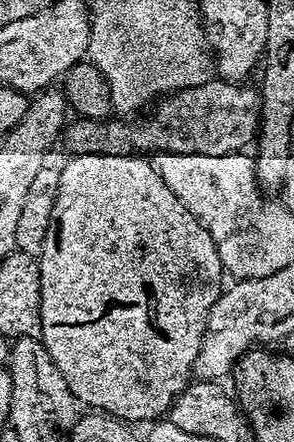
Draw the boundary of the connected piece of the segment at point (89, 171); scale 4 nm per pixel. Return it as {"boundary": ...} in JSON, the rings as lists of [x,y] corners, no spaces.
{"boundary":[[[135,153],[132,155],[70,155],[67,160],[67,163],[61,164],[60,167],[60,193],[56,193],[56,206],[52,209],[52,225],[48,225],[48,237],[44,237],[42,254],[37,256],[38,268],[40,269],[40,317],[42,318],[40,338],[42,344],[48,349],[56,369],[60,369],[64,381],[68,381],[68,389],[72,389],[74,398],[78,400],[79,404],[86,406],[87,403],[90,406],[87,408],[113,415],[115,419],[121,419],[130,425],[138,425],[141,419],[157,420],[169,412],[170,406],[174,404],[174,398],[192,382],[194,362],[200,353],[200,345],[204,341],[204,333],[208,325],[208,317],[212,313],[212,305],[216,305],[216,301],[221,297],[224,290],[224,282],[222,283],[224,272],[220,261],[220,253],[216,253],[216,241],[212,241],[208,229],[204,229],[204,225],[191,213],[188,205],[184,205],[184,201],[180,201],[180,197],[176,197],[176,193],[172,193],[172,189],[168,189],[168,185],[164,185],[164,177],[160,177],[160,173],[156,173],[153,162],[149,158]]]}

